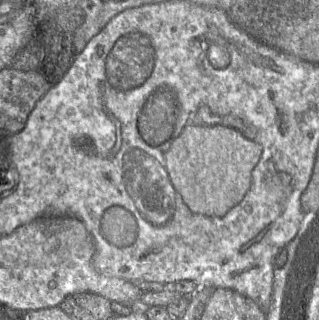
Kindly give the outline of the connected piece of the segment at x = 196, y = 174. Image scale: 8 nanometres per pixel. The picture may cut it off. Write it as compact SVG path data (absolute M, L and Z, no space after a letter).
M191 125L183 129L165 153L168 178L188 208L200 216L220 218L245 197L262 146L233 128Z

